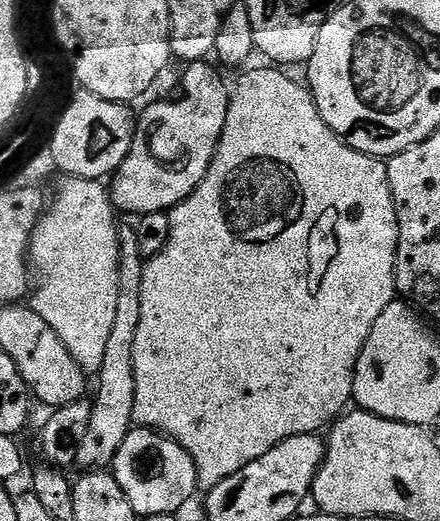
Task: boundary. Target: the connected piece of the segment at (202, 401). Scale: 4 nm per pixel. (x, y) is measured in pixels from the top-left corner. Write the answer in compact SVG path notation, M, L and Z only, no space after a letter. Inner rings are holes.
M251 67L246 70L251 72L243 71L238 85L233 85L224 134L212 158L212 166L208 166L204 182L200 182L184 202L170 209L172 234L168 234L168 246L145 261L144 286L140 286L140 326L136 326L134 343L134 424L152 428L184 446L192 462L196 462L198 487L202 490L220 486L224 478L232 478L236 470L244 470L248 462L264 458L272 446L280 446L280 442L288 438L300 434L313 436L329 429L351 403L356 362L360 350L364 350L364 342L368 342L368 334L372 334L372 326L376 326L376 318L380 318L380 314L384 314L396 299L394 271L398 257L398 211L392 198L386 164L379 157L352 150L326 125L324 118L318 116L314 96L305 83L297 84L277 67L266 67L270 68Z

